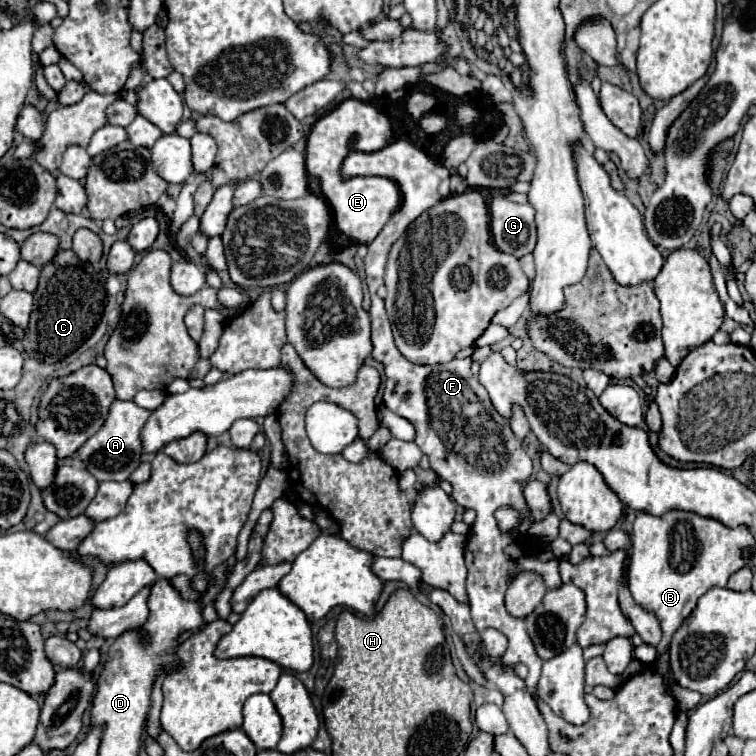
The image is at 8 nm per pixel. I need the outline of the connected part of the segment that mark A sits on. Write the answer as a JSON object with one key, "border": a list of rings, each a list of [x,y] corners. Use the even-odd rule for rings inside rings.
{"border":[[[114,401],[102,429],[78,449],[78,457],[98,481],[124,481],[138,469],[142,463],[142,427],[150,415],[152,411],[138,407],[134,401]]]}

